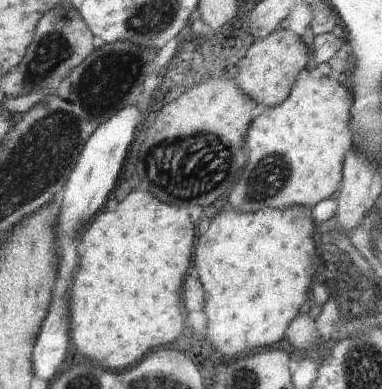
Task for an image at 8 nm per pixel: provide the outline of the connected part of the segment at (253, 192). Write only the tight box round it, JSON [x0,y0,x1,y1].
[228,74,354,211]

